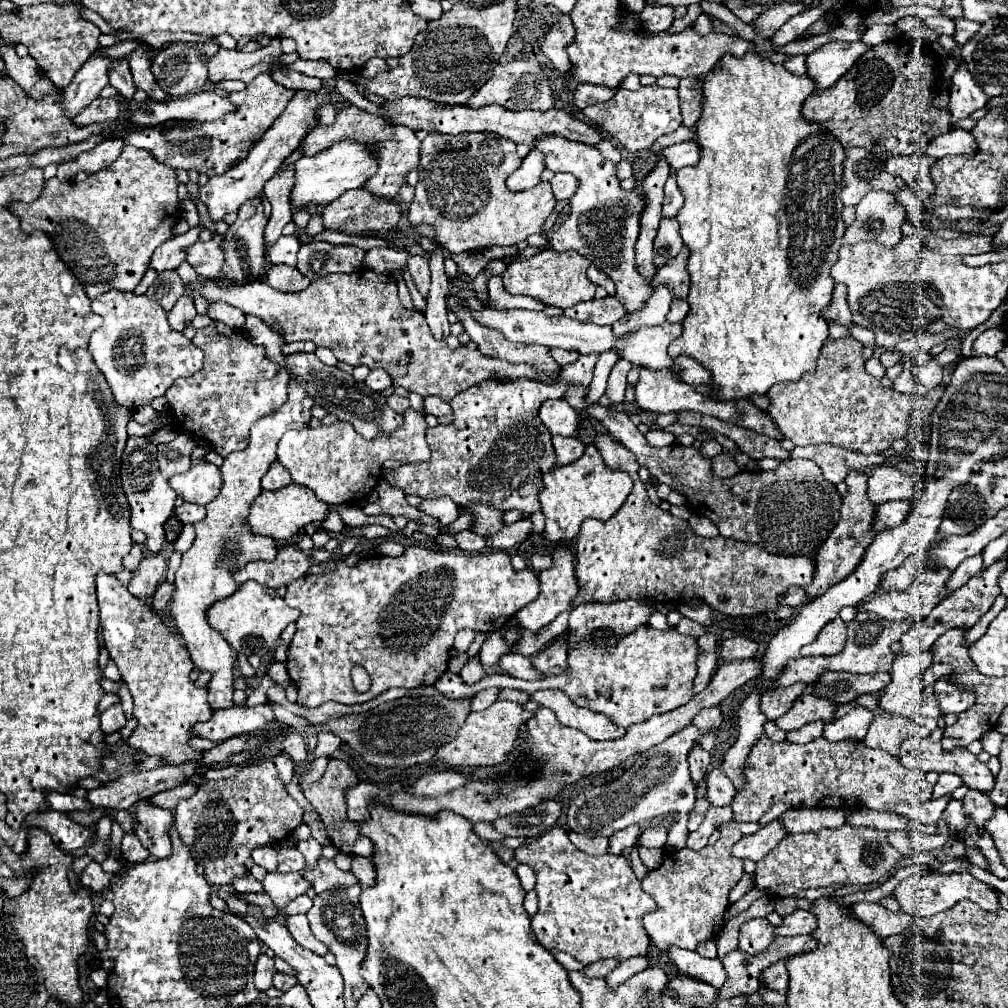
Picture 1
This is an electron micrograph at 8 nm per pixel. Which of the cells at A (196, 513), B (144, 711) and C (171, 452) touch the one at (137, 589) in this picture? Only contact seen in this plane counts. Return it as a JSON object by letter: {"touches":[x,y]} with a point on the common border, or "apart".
{"A":"apart","B":{"touches":[134,595]},"C":"apart"}

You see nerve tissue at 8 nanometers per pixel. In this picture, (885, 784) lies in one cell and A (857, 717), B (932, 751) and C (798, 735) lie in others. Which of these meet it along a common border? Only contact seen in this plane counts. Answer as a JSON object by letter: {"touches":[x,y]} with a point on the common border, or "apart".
{"A":{"touches":[841,740]},"B":{"touches":[908,767]},"C":{"touches":[802,743]}}

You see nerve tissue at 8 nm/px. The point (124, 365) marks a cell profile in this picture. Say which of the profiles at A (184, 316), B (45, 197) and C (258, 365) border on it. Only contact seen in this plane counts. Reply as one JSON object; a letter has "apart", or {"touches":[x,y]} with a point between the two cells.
{"A":{"touches":[170,325]},"B":{"touches":[112,289]},"C":{"touches":[195,372]}}

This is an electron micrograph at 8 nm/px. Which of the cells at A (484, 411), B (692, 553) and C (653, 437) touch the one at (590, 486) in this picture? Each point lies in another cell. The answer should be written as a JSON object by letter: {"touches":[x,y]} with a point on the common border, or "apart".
{"A":{"touches":[542,486]},"B":{"touches":[622,503]},"C":"apart"}

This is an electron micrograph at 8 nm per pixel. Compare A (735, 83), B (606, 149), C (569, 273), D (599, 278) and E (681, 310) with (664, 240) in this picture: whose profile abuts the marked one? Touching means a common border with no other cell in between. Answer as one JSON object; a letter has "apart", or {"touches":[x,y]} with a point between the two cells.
{"A":{"touches":[679,231]},"B":"apart","C":"apart","D":"apart","E":"apart"}

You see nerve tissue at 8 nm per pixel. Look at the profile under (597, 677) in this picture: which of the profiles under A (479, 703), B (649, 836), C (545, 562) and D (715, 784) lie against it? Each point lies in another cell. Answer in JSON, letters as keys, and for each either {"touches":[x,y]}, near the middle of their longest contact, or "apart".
{"A":{"touches":[492,687]},"B":"apart","C":"apart","D":"apart"}

